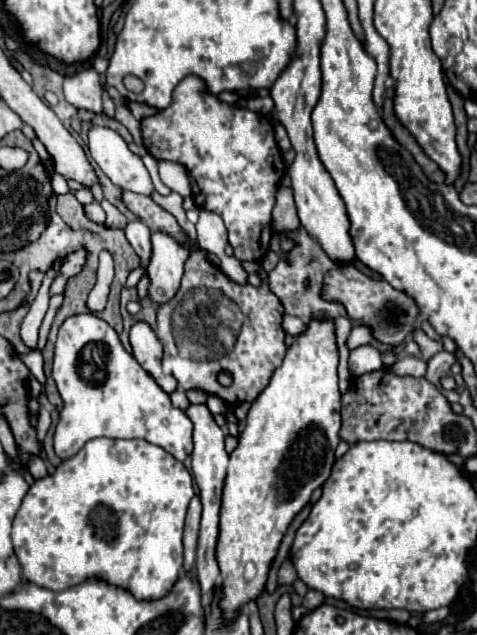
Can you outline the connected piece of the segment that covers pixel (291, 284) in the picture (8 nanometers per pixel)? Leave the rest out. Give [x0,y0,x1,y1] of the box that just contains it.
[268,226,346,322]

